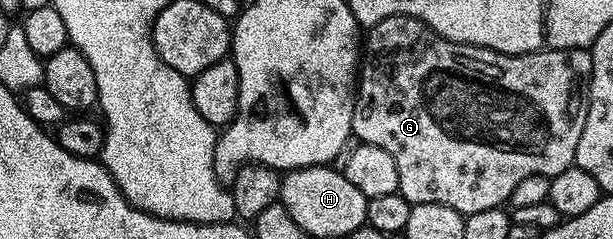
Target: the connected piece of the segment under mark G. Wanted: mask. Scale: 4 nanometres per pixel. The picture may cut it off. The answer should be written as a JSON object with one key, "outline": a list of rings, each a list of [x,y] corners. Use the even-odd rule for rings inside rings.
{"outline":[[[391,16],[382,22],[371,25],[362,40],[362,55],[360,58],[358,83],[356,85],[356,105],[354,106],[354,118],[352,119],[352,136],[361,144],[382,146],[382,150],[386,150],[386,154],[390,154],[390,158],[394,158],[394,166],[398,166],[399,193],[401,196],[406,197],[411,204],[441,204],[442,206],[450,206],[454,210],[458,210],[461,216],[466,217],[470,214],[478,214],[478,210],[490,210],[491,208],[507,205],[514,194],[514,186],[518,186],[518,182],[522,182],[522,178],[530,178],[531,176],[551,178],[562,174],[562,170],[573,167],[576,151],[578,150],[578,138],[582,138],[582,130],[586,126],[586,114],[588,113],[586,97],[591,79],[592,54],[588,48],[546,48],[538,52],[523,52],[517,56],[511,56],[505,52],[495,52],[492,48],[479,48],[473,44],[459,44],[453,40],[447,40],[444,36],[439,36],[433,28],[427,28],[421,20],[416,20],[412,16]]]}

